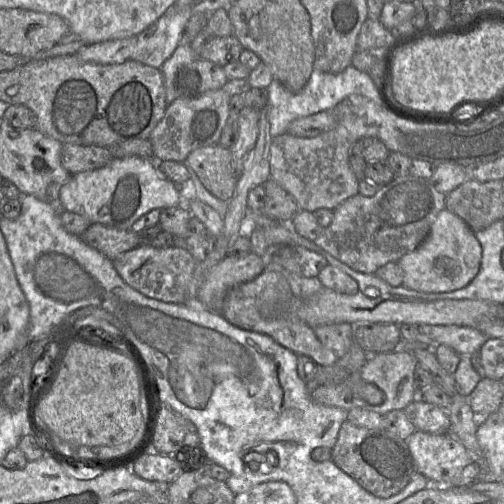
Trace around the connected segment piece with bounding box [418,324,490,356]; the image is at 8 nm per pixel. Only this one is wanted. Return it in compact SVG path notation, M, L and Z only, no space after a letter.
M422 324L418 327L421 333L426 335L434 345L447 345L460 356L468 356L478 352L490 338L483 332L471 327L430 324Z

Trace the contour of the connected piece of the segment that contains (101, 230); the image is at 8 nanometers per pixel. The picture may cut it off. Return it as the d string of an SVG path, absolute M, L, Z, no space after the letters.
M100 223L91 224L80 238L112 261L140 245L138 233L131 229L117 229Z

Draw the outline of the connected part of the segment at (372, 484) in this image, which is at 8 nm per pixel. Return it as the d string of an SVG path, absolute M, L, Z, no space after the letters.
M348 419L341 425L338 439L332 449L332 461L361 487L379 498L389 498L399 493L416 471L407 440L386 429L357 426Z

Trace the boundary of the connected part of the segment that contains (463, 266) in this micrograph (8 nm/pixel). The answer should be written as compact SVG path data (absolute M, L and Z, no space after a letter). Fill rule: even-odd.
M444 208L434 220L424 242L397 263L404 273L402 285L419 292L450 292L467 286L478 274L482 247L475 233L459 216Z

